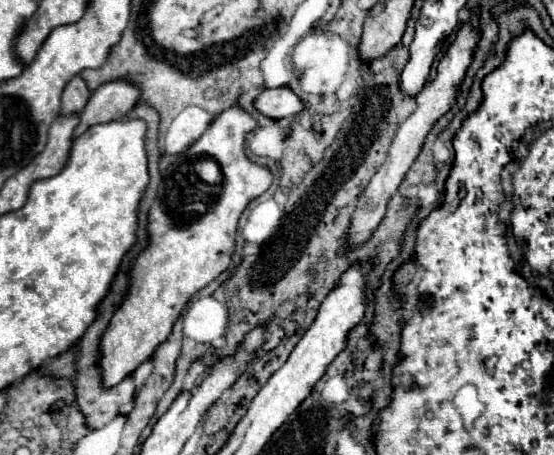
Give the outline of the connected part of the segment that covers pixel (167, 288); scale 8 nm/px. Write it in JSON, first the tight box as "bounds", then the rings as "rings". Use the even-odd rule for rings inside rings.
{"bounds":[103,104,273,386],"rings":[[[233,104],[231,108],[215,116],[215,120],[205,130],[205,134],[165,170],[163,184],[157,192],[157,200],[149,212],[147,230],[151,236],[151,244],[135,260],[133,270],[131,270],[131,292],[127,294],[119,310],[113,314],[111,326],[107,328],[107,338],[103,338],[103,374],[107,374],[107,386],[115,386],[115,382],[121,382],[141,362],[151,358],[157,346],[161,346],[171,334],[171,328],[177,322],[189,298],[195,292],[199,292],[203,286],[213,282],[231,264],[239,216],[243,214],[247,204],[255,200],[257,196],[261,196],[263,192],[267,192],[267,188],[273,182],[273,172],[269,168],[247,158],[245,138],[255,128],[257,128],[257,120],[239,104]],[[199,158],[213,158],[217,164],[225,164],[223,182],[219,186],[211,186],[195,174],[193,164]]]}

